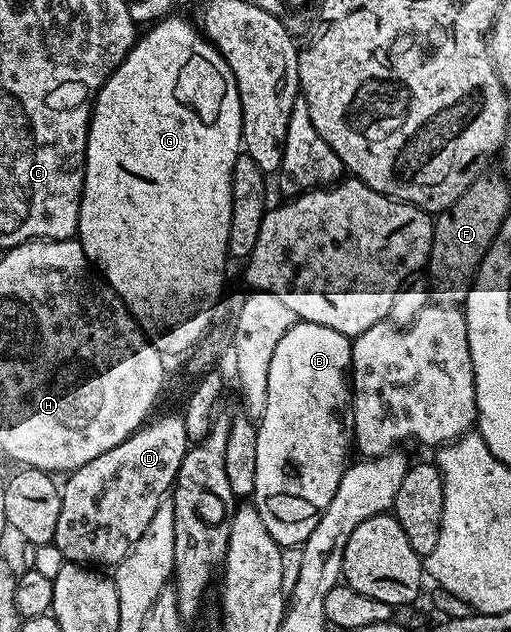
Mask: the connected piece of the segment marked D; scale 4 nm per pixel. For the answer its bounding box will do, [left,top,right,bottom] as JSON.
[53,411,189,566]

